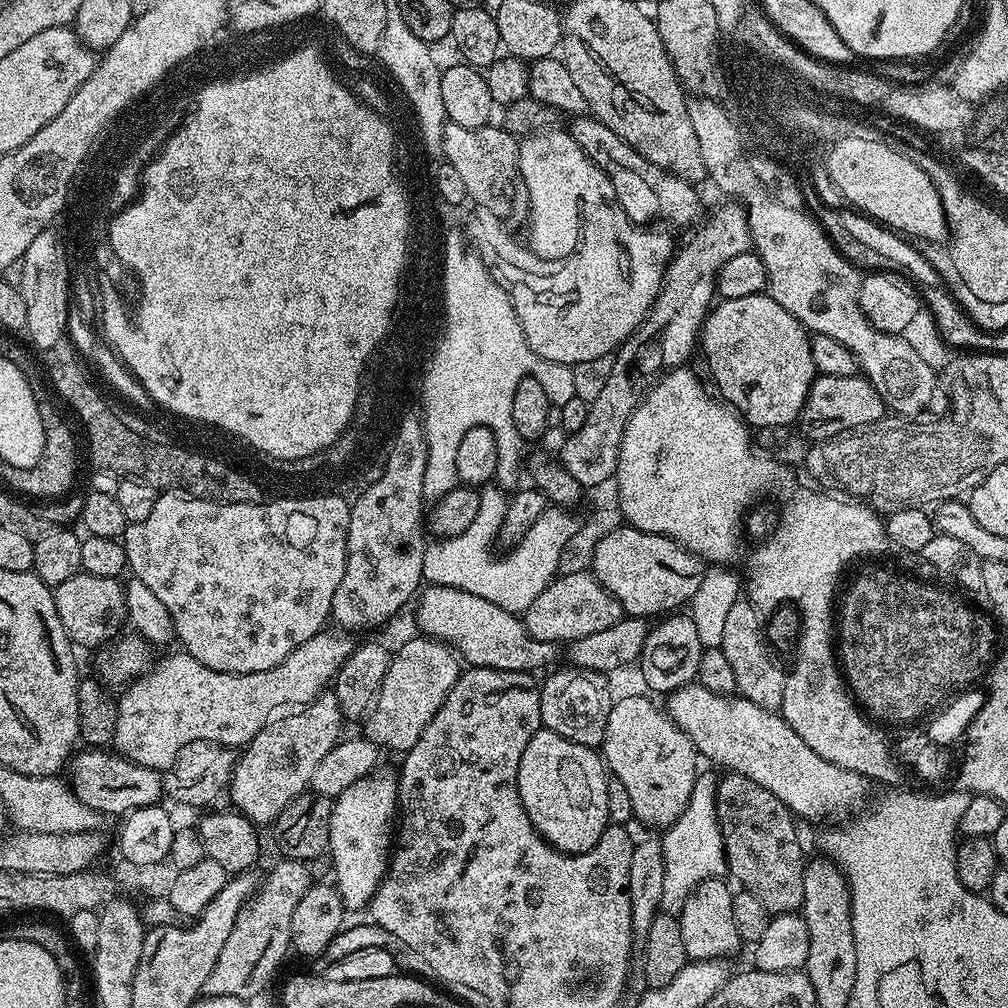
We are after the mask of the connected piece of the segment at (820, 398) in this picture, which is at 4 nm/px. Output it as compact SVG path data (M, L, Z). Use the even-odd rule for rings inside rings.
M817 375L812 381L804 409L800 411L799 431L805 440L833 440L846 430L854 430L858 426L866 426L878 422L886 415L884 397L874 390L870 381L863 375L834 378L833 376Z

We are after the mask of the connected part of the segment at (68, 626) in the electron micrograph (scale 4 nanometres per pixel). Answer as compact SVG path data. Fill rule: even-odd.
M83 570L54 589L58 618L62 618L62 626L73 645L96 650L121 635L123 628L120 627L128 620L124 592L125 585L119 579L98 578L98 574Z

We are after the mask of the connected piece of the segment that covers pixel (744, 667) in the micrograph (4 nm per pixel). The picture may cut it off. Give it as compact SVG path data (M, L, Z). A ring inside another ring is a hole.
M741 598L734 602L730 615L726 617L718 647L734 669L736 692L754 702L754 706L762 706L762 710L780 712L786 672L772 661L774 656L765 640L765 621L748 599Z

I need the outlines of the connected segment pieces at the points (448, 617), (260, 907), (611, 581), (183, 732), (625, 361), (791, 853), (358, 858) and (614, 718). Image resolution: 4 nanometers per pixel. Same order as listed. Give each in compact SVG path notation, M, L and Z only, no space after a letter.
M428 584L419 593L415 604L416 624L420 627L417 629L425 636L441 640L443 644L451 644L465 665L536 674L539 668L556 660L558 648L555 643L538 641L527 632L523 619L517 613L502 610L502 606L494 606L494 602L478 598L478 594Z
M280 858L277 861L241 908L234 930L230 930L230 938L226 938L226 946L222 946L214 962L214 970L210 970L210 978L206 978L204 996L233 996L251 1001L251 996L258 995L275 978L284 955L290 952L290 922L294 909L302 902L302 894L312 887L314 877L308 873L309 865L303 860Z
M621 526L594 546L590 571L627 615L660 618L683 609L680 607L691 601L694 590L698 590L702 582L706 564L668 536Z
M322 630L318 634L314 634L314 638L302 642L302 646L298 646L287 656L287 658L285 658L285 660L278 662L278 666L274 666L270 670L255 672L254 674L230 674L229 672L210 670L210 666L202 666L202 662L198 662L193 656L188 655L188 653L183 650L176 650L176 653L174 653L173 656L168 656L165 660L157 659L143 676L137 676L131 684L127 685L127 687L119 693L116 706L118 726L116 727L116 739L114 741L115 751L119 753L119 755L125 756L126 759L133 760L135 764L141 764L147 768L154 768L157 770L168 770L172 767L175 759L178 758L178 752L182 749L182 746L185 746L188 742L194 742L195 739L208 739L212 743L228 745L228 747L235 750L239 749L241 746L247 746L247 744L249 744L249 742L268 725L277 713L284 710L279 710L279 708L284 708L287 704L296 704L292 706L311 704L321 692L325 691L325 689L335 681L337 670L339 670L342 666L342 662L353 650L354 640L351 635L345 634L343 631L328 631L329 630Z
M739 202L724 203L728 204L722 205L708 221L707 219L703 221L704 228L697 227L695 229L697 232L681 248L679 245L675 249L672 261L668 264L667 271L664 272L664 284L654 298L651 310L611 357L612 365L608 368L608 377L605 378L604 385L597 390L596 397L591 397L588 417L582 430L571 433L567 437L568 441L561 446L560 452L558 451L558 459L564 469L586 490L592 490L595 484L604 484L607 480L609 483L615 477L618 454L622 446L622 434L630 422L630 414L634 414L636 407L644 401L644 397L651 392L656 381L664 373L689 363L688 355L692 351L694 353L697 351L700 330L704 327L704 320L713 307L712 296L717 295L716 279L722 266L726 266L730 258L752 248L752 234L748 229L748 217L744 205Z
M737 772L719 777L716 785L716 817L724 839L727 875L740 879L739 887L754 894L772 916L799 913L804 907L804 870L806 859L796 841L794 814L770 790L750 782Z
M383 770L354 782L354 786L335 797L330 814L330 838L327 855L336 871L334 886L340 892L345 909L367 909L388 871L390 849L394 844L394 821L398 816L398 780Z
M644 696L619 697L606 721L602 759L607 771L630 793L637 821L666 830L686 810L698 775L698 753L661 705Z

